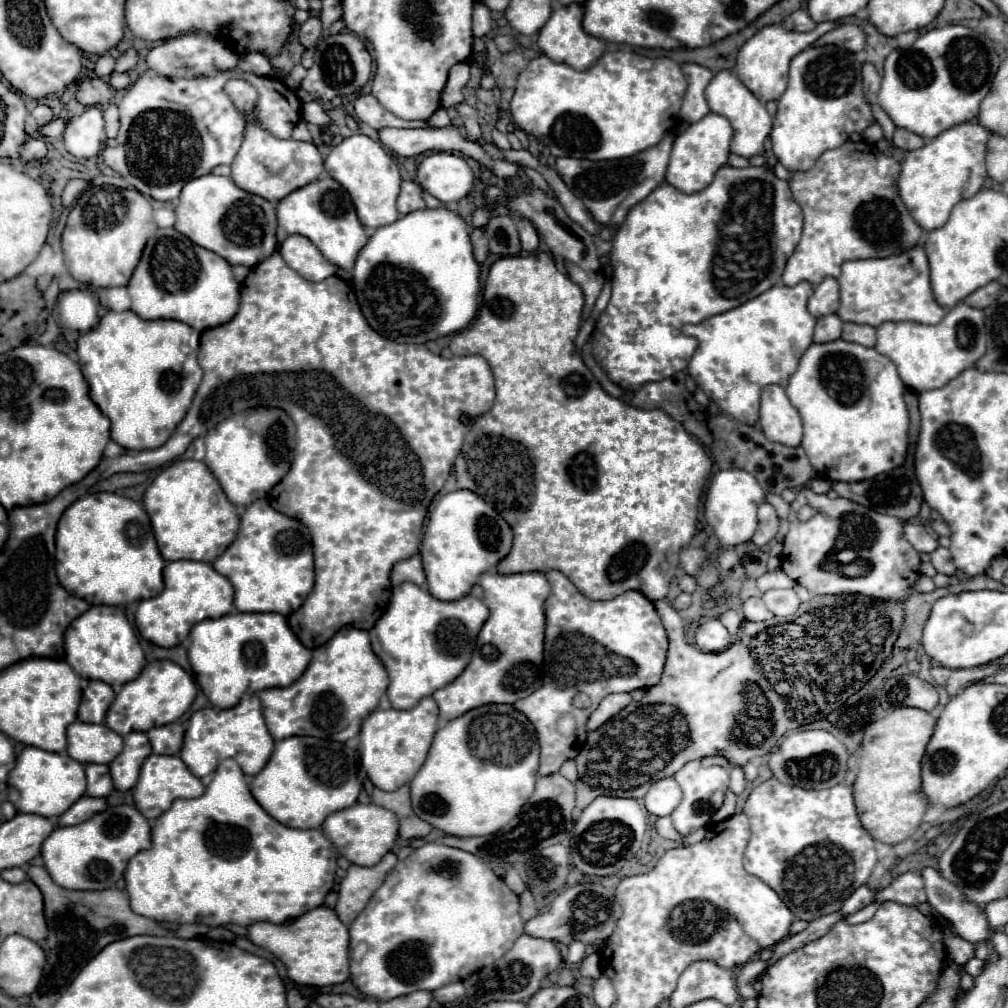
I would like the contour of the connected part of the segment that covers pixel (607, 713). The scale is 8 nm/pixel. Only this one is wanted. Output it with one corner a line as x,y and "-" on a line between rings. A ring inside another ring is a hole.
610,694
606,696
600,706
592,712
586,728
592,732
596,728
600,728
604,722
608,722
612,716
616,716
620,710
624,708
624,694

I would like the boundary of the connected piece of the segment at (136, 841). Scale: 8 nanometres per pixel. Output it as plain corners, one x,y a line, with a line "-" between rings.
128,804
112,806
106,812
100,812
98,816
78,824
78,826
60,826
56,828
44,842
42,842
42,860
46,870
50,872
52,880
60,884
62,888
70,890
106,890
112,888
124,874
128,860
138,854
140,850
150,848
150,824
146,818

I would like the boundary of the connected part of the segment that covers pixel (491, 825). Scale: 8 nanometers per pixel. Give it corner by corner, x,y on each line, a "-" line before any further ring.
508,704
474,708
442,726
428,758
410,782
418,818
450,836
486,836
504,828
532,796
538,778
538,740
530,720

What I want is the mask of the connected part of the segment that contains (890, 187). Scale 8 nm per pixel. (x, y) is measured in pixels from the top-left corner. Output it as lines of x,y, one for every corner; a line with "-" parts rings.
856,142
826,150
806,172
794,172
790,190
804,212
802,238
782,274
786,286
802,280
820,284
826,276
838,278
840,266
850,260
890,258
920,244
922,228
904,206
896,180
900,162

